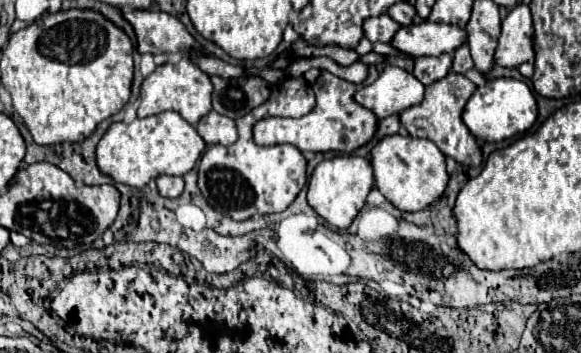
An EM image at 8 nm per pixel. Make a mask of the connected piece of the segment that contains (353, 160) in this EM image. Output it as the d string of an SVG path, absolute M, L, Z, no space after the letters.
M337 155L333 159L321 161L309 179L307 201L331 227L347 229L357 213L363 209L365 199L373 187L373 169L365 157L357 155Z

